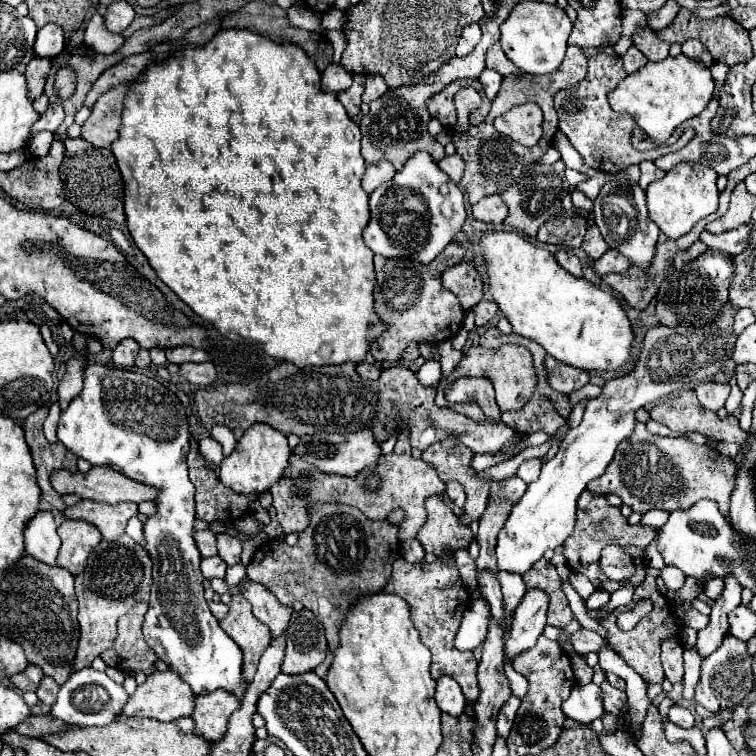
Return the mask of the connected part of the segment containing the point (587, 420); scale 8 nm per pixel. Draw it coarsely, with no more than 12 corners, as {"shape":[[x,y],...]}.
{"shape":[[733,305],[653,327],[513,507],[497,569],[527,573],[573,533],[577,497],[635,411],[731,359]]}

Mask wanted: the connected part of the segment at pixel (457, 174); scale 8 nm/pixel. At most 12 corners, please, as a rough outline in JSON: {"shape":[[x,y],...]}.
{"shape":[[455,153],[439,163],[455,183],[461,181],[465,163]]}

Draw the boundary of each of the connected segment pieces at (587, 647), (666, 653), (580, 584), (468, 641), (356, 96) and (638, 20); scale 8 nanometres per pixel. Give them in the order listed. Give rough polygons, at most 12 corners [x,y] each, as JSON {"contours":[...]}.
{"contours":[[[597,631],[573,633],[573,647],[581,655],[601,651],[605,639]],[[665,639],[661,663],[665,677],[675,685],[683,681],[683,647]],[[571,573],[571,585],[583,599],[597,589],[581,573]],[[473,599],[463,615],[455,647],[477,649],[489,631],[491,609]],[[353,75],[353,85],[337,97],[349,117],[359,115],[365,77]],[[639,11],[623,13],[623,35],[631,37],[637,25],[647,25]]]}

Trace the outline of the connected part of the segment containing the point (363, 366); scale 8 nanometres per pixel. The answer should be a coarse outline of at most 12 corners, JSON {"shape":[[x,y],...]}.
{"shape":[[359,363],[357,373],[365,379],[379,379],[381,369]]}

